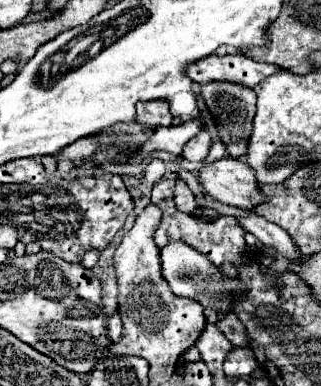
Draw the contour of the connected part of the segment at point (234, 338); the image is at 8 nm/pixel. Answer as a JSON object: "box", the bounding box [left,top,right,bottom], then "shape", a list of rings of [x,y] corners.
{"box":[219,313,249,347],"shape":[[[229,313],[219,319],[219,331],[231,341],[233,347],[249,347],[249,337],[245,335],[245,325],[237,319],[235,313]]]}

